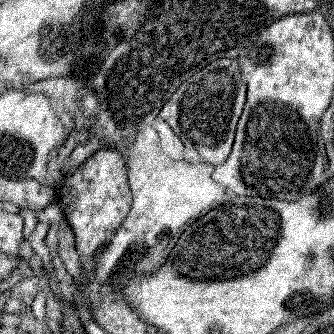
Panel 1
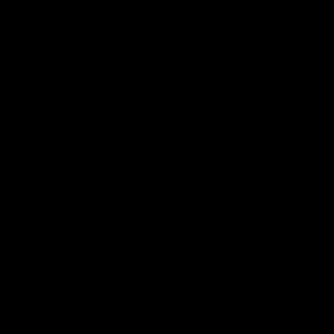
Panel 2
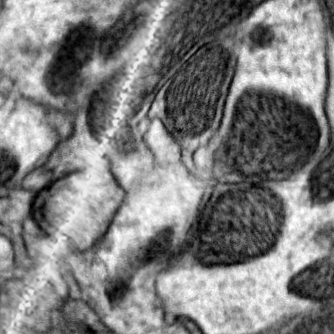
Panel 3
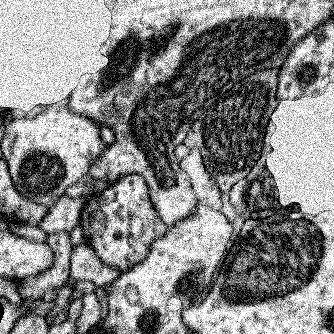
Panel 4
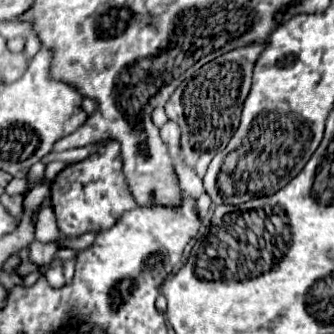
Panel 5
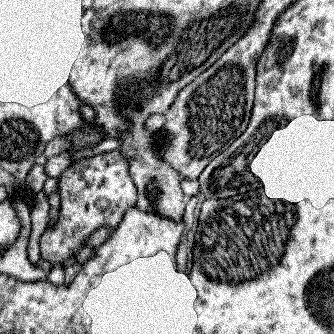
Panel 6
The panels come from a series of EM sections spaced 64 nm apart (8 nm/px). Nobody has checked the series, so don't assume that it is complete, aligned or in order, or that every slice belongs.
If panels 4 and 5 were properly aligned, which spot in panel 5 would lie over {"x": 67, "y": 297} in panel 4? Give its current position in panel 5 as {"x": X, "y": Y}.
{"x": 32, "y": 268}

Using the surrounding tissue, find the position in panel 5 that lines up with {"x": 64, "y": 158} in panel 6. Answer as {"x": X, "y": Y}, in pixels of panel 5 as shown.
{"x": 66, "y": 156}

